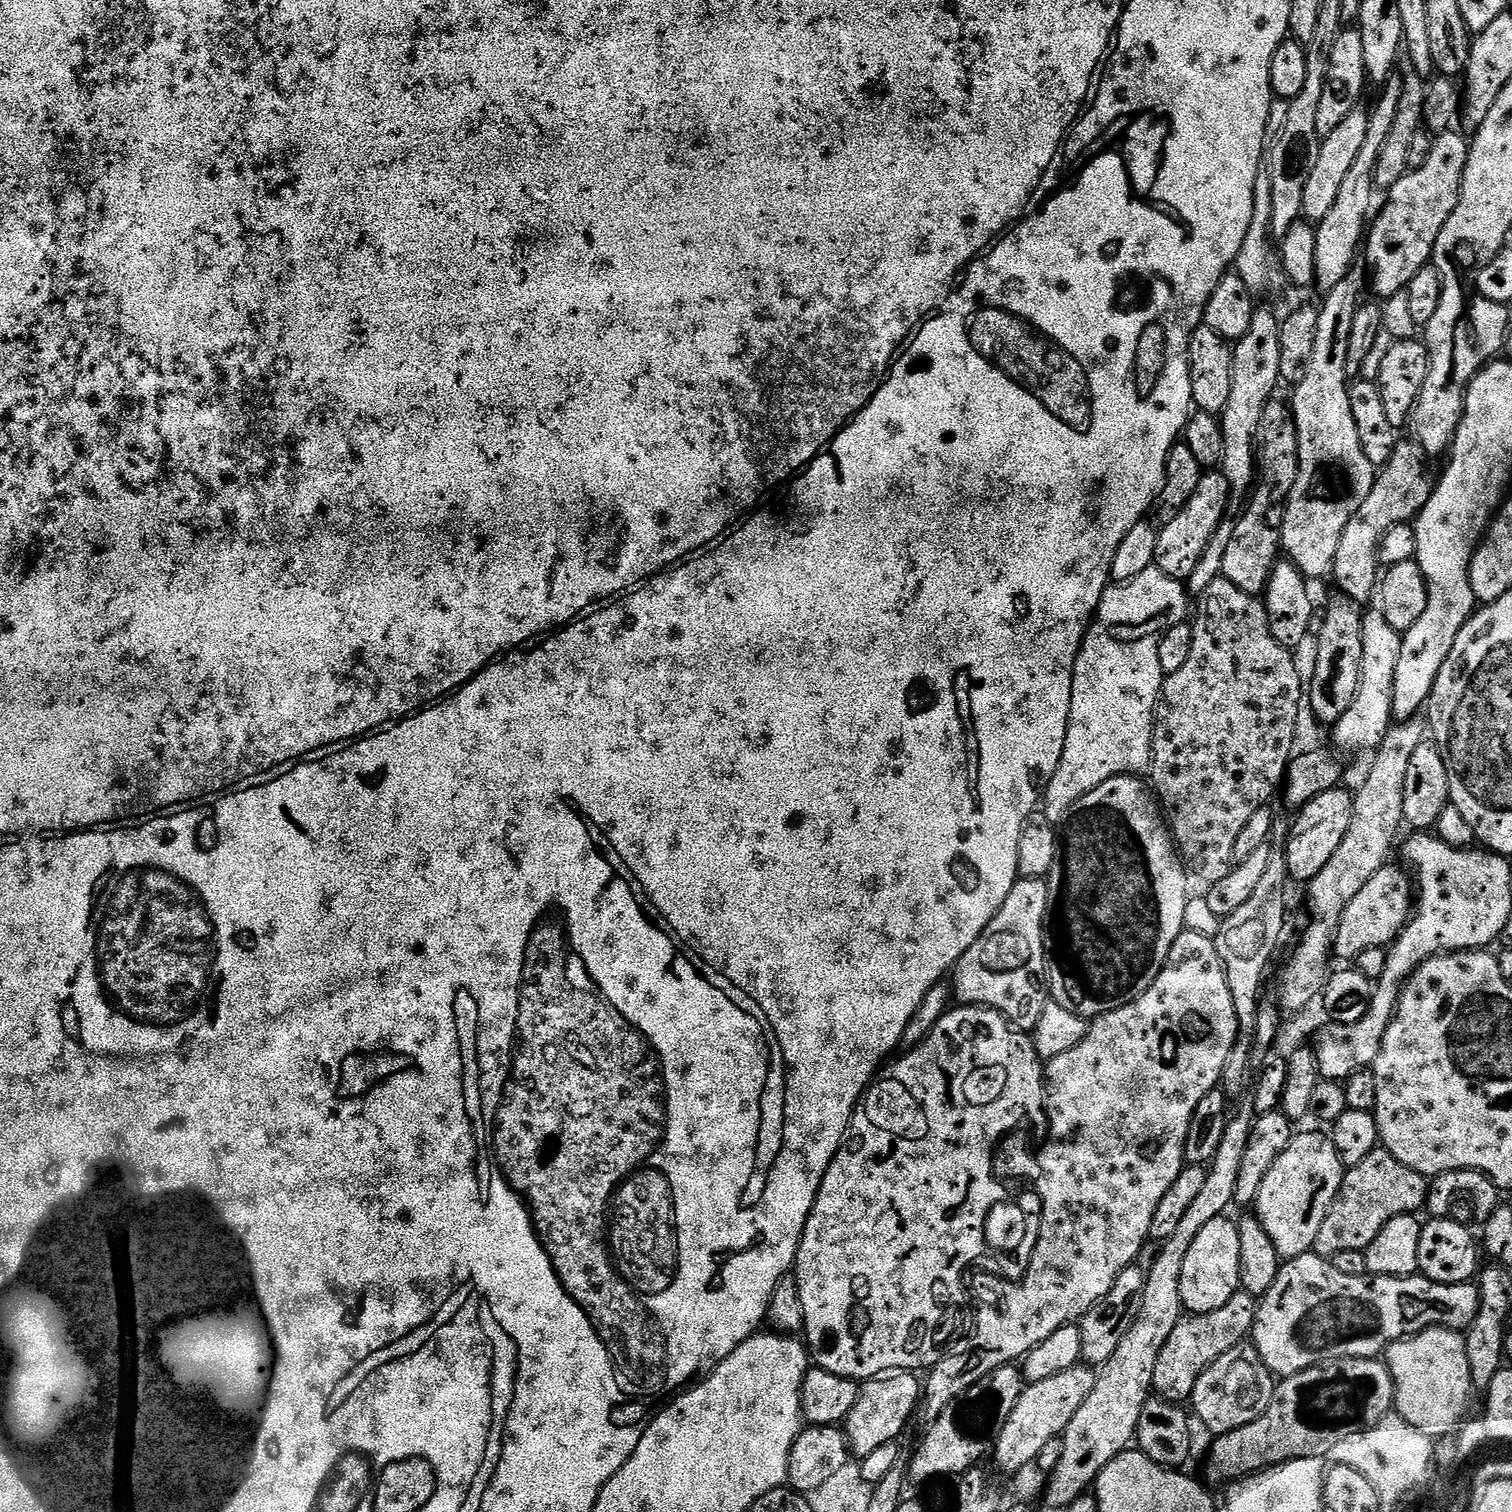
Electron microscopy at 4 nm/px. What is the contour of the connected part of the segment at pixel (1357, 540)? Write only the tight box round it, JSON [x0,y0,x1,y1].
[1331,454,1434,605]

